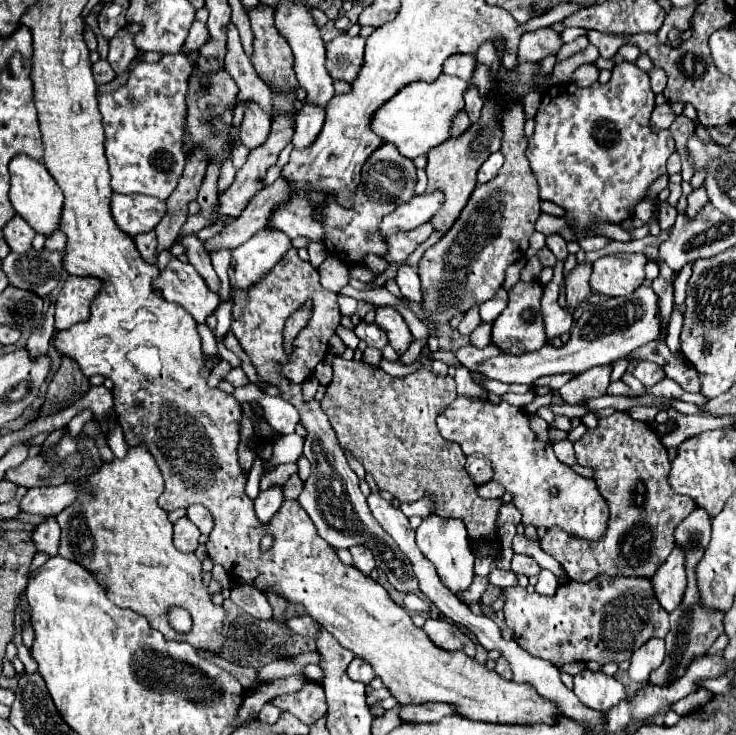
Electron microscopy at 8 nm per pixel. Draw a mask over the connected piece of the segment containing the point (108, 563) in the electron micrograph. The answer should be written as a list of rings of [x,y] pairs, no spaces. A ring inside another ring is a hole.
[[[141,443],[129,447],[123,459],[113,459],[111,463],[103,461],[101,467],[95,469],[91,475],[83,475],[81,469],[75,469],[65,483],[75,487],[77,501],[57,515],[57,521],[61,525],[59,555],[77,561],[79,565],[95,573],[99,581],[107,583],[107,595],[115,605],[131,607],[133,611],[145,615],[149,623],[165,635],[165,639],[187,641],[197,649],[209,649],[213,653],[219,653],[223,641],[221,627],[223,627],[225,611],[223,607],[213,605],[207,587],[201,581],[201,561],[195,555],[179,553],[173,545],[173,523],[157,503],[159,493],[163,493],[163,475],[153,455],[147,451],[147,445]],[[171,605],[179,605],[191,613],[193,629],[189,633],[177,633],[167,623],[167,609]]]

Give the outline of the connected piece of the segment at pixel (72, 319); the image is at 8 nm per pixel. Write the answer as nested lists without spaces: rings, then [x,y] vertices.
[[[73,277],[65,281],[61,293],[57,295],[55,327],[69,329],[75,323],[83,323],[91,315],[91,303],[101,291],[103,281],[97,277]]]

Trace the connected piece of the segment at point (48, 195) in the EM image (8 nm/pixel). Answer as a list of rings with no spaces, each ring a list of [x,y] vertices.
[[[17,155],[9,163],[9,173],[11,173],[11,191],[9,199],[15,207],[15,211],[41,235],[51,235],[61,217],[61,207],[63,207],[63,193],[59,191],[59,185],[55,179],[51,179],[51,173],[45,169],[41,161],[31,159],[29,155]]]

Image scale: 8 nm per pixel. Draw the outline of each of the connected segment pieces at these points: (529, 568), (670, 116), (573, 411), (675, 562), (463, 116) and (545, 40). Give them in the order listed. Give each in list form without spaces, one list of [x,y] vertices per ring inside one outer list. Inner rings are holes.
[[[515,553],[513,555],[513,561],[511,561],[511,571],[513,573],[521,573],[521,575],[539,575],[539,565],[535,559],[531,559],[529,555],[523,555],[523,553]]]
[[[669,103],[659,105],[659,107],[653,109],[653,115],[651,115],[651,129],[655,129],[655,131],[669,129],[669,125],[673,123],[673,119],[675,119],[675,113],[669,109]]]
[[[563,403],[563,405],[549,405],[549,409],[555,413],[555,415],[565,415],[565,417],[583,417],[589,409],[587,407],[581,407],[581,405],[569,405],[569,403]]]
[[[675,547],[667,561],[659,567],[659,571],[653,575],[653,587],[655,595],[665,611],[673,611],[679,607],[683,599],[683,591],[687,587],[687,571],[685,571],[685,555],[683,547]]]
[[[465,109],[459,111],[459,115],[455,115],[455,123],[451,125],[451,137],[461,135],[469,125],[471,125],[471,121],[469,121],[469,117],[467,117],[467,111],[465,111]]]
[[[549,27],[529,31],[519,41],[517,59],[519,61],[541,61],[549,55],[555,55],[563,47],[561,35]]]

